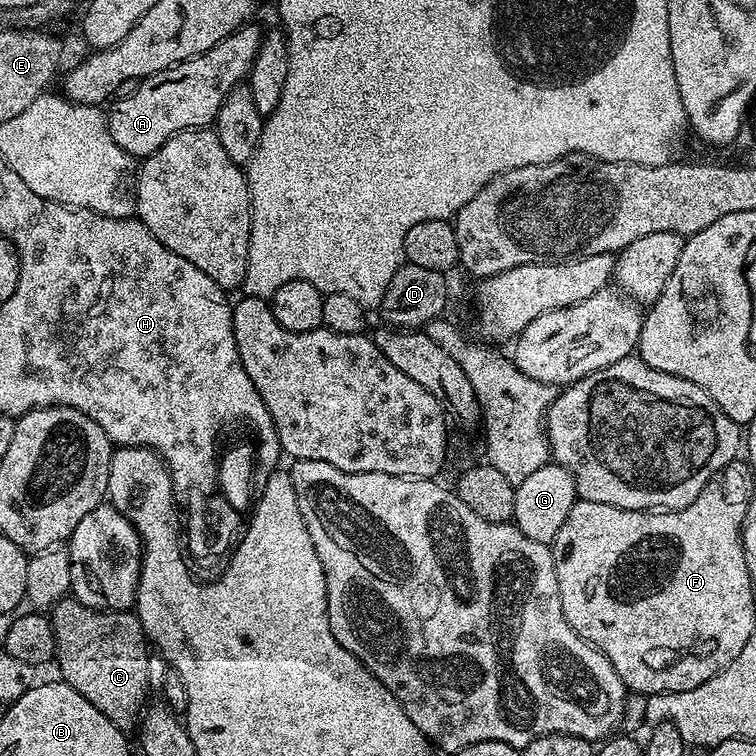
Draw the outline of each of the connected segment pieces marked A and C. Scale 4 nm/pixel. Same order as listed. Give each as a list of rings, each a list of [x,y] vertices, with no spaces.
[[[249,22],[206,54],[183,60],[181,64],[141,80],[138,90],[130,98],[116,100],[116,109],[107,113],[108,129],[114,142],[122,146],[129,158],[143,158],[154,154],[180,132],[208,128],[215,121],[226,94],[230,94],[230,90],[240,85],[251,72],[261,35],[262,28]]]
[[[74,598],[58,601],[50,610],[59,679],[74,686],[95,708],[102,710],[114,726],[128,734],[139,725],[145,711],[144,699],[150,695],[148,657],[150,645],[135,611],[103,612]]]

